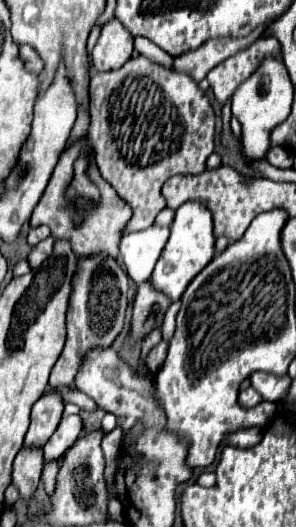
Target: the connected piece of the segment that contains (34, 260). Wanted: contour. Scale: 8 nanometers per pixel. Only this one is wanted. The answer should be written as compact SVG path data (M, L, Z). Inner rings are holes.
M49 236L47 240L39 242L39 244L31 250L31 254L27 256L27 262L29 262L31 270L39 268L39 266L41 266L41 262L43 262L51 252L53 252L53 244L55 244L55 238L53 238L53 236Z

